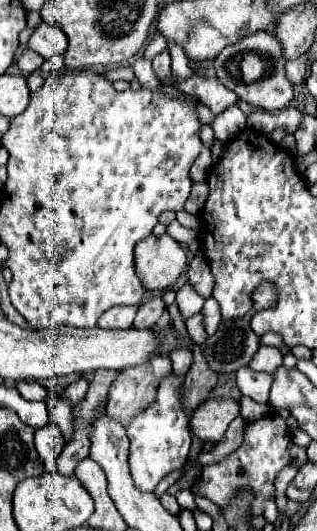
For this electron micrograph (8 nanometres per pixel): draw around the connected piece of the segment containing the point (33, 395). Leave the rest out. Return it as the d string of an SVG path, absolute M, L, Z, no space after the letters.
M21 381L17 383L17 391L29 399L29 401L47 401L49 399L49 389L45 389L39 383L29 383L29 381Z

